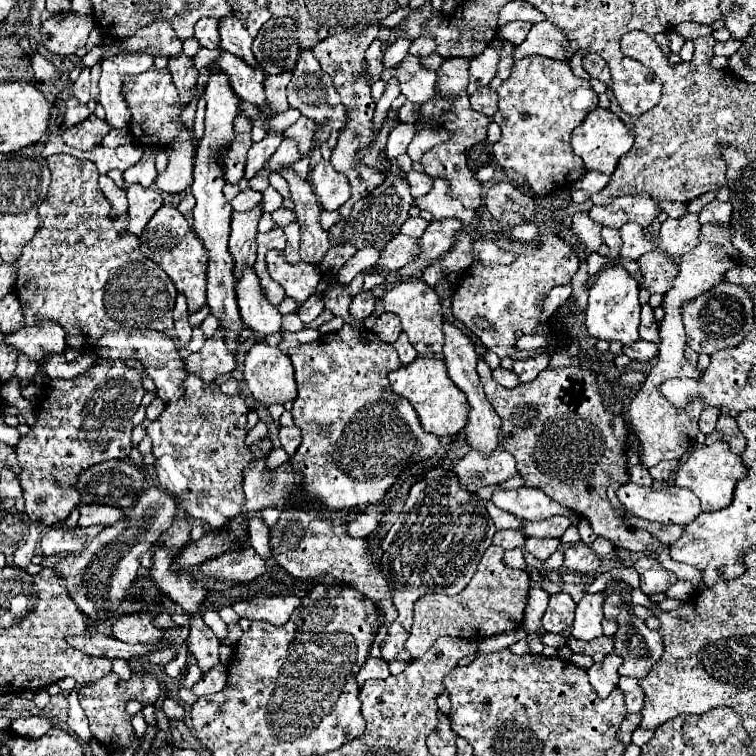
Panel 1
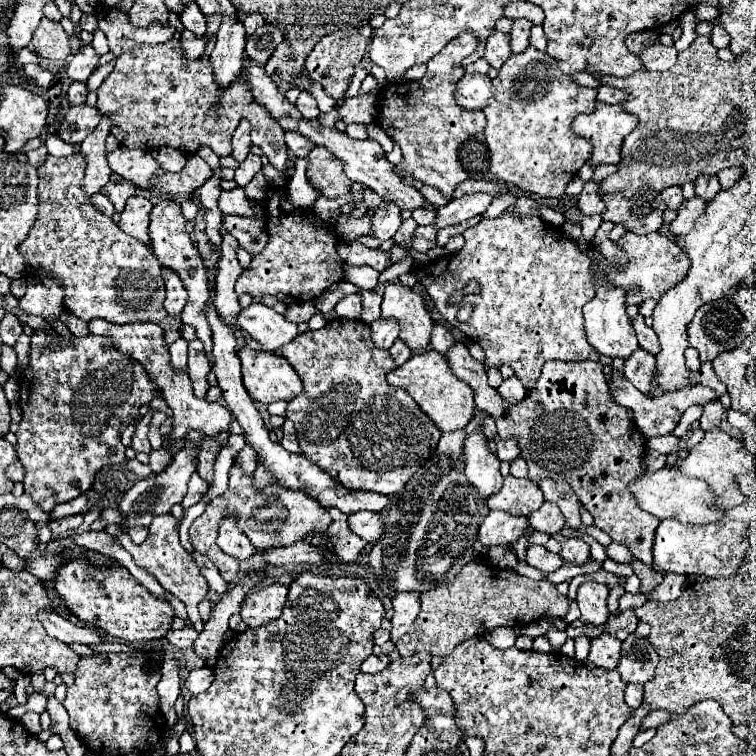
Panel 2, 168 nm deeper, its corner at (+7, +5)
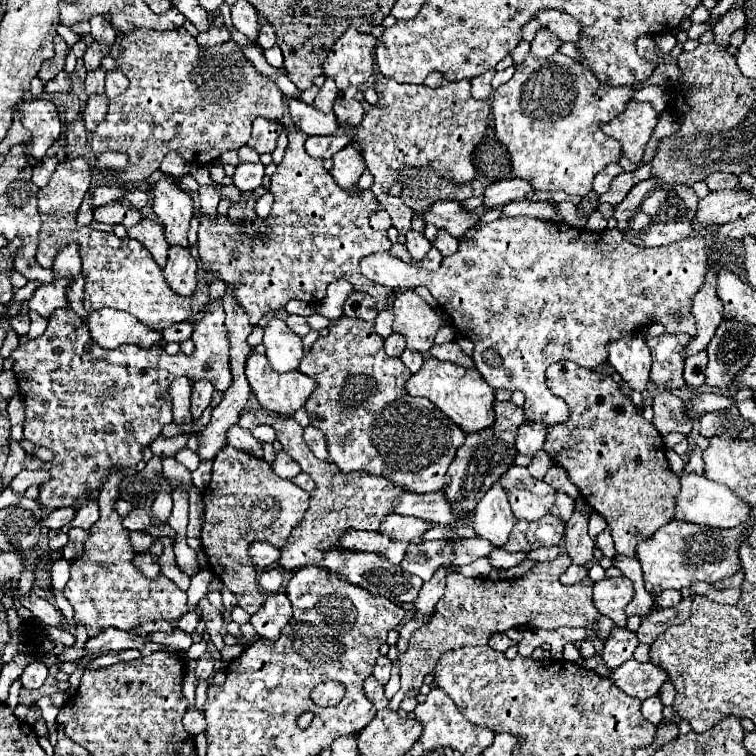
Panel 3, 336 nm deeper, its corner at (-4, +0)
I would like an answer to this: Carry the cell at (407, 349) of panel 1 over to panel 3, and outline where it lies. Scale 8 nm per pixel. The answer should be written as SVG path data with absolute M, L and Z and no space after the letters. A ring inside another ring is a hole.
M405 349L405 351L403 351L401 361L409 367L411 373L417 373L417 371L421 369L421 365L423 365L423 357L421 357L421 353L415 353L415 351L411 351L411 349Z

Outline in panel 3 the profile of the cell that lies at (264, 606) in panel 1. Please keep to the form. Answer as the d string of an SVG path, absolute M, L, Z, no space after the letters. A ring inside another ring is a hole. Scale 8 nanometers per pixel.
M271 593L267 595L261 609L255 615L251 615L251 625L261 637L277 641L281 629L287 625L289 619L291 619L291 603L287 595Z

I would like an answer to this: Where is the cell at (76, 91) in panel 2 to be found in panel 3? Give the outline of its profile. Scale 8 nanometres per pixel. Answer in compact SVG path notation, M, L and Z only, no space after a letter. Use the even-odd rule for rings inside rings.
M99 67L95 71L87 71L87 77L85 77L85 91L87 95L93 95L93 93L103 93L105 91L105 69Z

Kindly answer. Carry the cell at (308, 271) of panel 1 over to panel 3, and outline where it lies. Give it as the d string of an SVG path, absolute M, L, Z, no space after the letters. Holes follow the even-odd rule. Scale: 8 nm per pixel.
M287 127L285 133L289 145L271 177L269 191L275 201L267 219L233 223L227 215L217 213L209 217L203 211L195 213L201 219L197 249L205 281L221 279L233 291L253 327L267 311L283 309L291 299L301 299L309 305L319 303L327 287L337 279L349 281L355 291L369 293L377 303L377 311L387 309L393 289L371 283L359 271L363 257L391 249L387 231L373 231L369 225L369 217L379 211L375 195L371 191L357 191L353 195L339 187L329 171L325 171L323 159L305 153L303 145L309 135L303 135L297 127Z

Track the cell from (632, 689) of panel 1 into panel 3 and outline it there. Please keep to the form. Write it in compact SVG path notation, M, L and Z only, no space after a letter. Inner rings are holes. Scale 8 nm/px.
M657 695L647 699L647 701L643 701L641 711L643 711L643 717L647 721L651 721L653 725L659 725L663 721L663 703L661 703L661 699Z

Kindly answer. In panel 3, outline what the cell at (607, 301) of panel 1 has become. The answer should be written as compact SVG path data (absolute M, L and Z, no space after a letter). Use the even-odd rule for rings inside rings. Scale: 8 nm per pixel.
M625 335L621 341L609 343L609 363L633 391L645 391L649 383L651 353L643 337Z

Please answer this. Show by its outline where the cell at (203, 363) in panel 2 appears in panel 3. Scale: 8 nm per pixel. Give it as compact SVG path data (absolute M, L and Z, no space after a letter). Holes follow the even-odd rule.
M205 379L193 383L193 395L191 395L191 415L193 415L193 419L199 419L203 415L203 411L211 403L211 395L213 395L211 383L207 383Z

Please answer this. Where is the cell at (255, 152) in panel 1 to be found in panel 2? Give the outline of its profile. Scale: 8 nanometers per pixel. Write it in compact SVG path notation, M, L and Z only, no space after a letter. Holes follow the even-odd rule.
M248 154L248 158L236 168L236 176L234 180L238 182L238 186L246 186L258 172L262 170L262 164L260 164L260 156L256 154Z

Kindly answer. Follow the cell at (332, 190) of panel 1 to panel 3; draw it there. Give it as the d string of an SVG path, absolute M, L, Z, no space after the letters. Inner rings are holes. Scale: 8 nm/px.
M349 143L345 149L341 149L335 157L333 157L335 165L331 169L333 179L339 183L339 187L345 187L349 191L357 189L357 181L365 171L365 163L361 153Z

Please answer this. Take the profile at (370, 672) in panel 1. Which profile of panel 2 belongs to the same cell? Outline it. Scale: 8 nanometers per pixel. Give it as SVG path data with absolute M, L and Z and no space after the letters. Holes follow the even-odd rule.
M380 654L380 656L368 656L364 662L362 662L362 666L360 666L360 670L362 672L368 672L368 674L378 674L380 670L384 670L386 668L386 664L388 664L390 660L388 660L388 656L384 656L384 654Z

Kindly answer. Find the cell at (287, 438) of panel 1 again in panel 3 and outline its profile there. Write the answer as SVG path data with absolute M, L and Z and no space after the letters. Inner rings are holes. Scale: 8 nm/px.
M313 425L305 427L305 443L309 445L309 449L313 451L313 455L315 455L317 459L327 459L327 457L329 457L325 435L323 435L319 429L315 429Z

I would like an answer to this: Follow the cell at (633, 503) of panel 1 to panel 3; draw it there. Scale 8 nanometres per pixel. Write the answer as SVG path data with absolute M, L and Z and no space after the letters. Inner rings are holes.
M685 475L681 477L681 493L673 517L689 523L727 529L727 527L737 527L747 523L751 519L751 507L743 499L739 499L727 485L715 483L705 475Z

